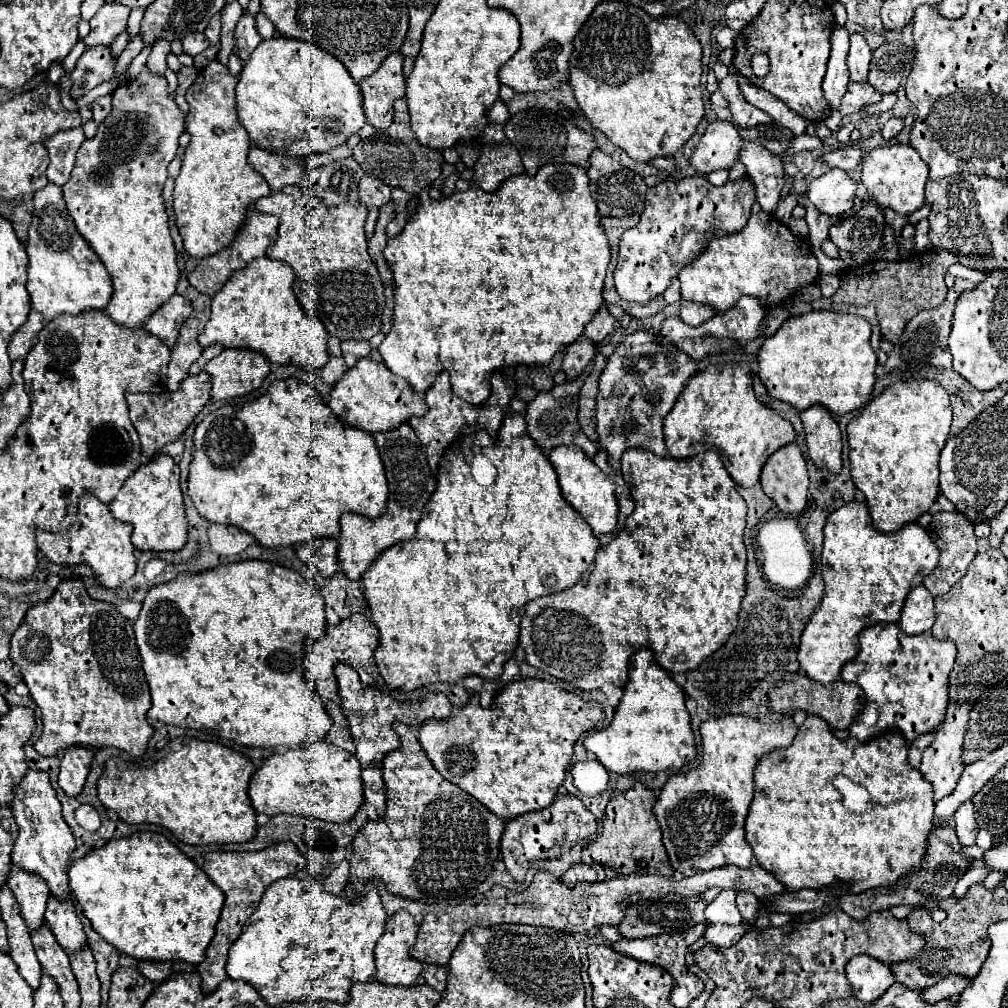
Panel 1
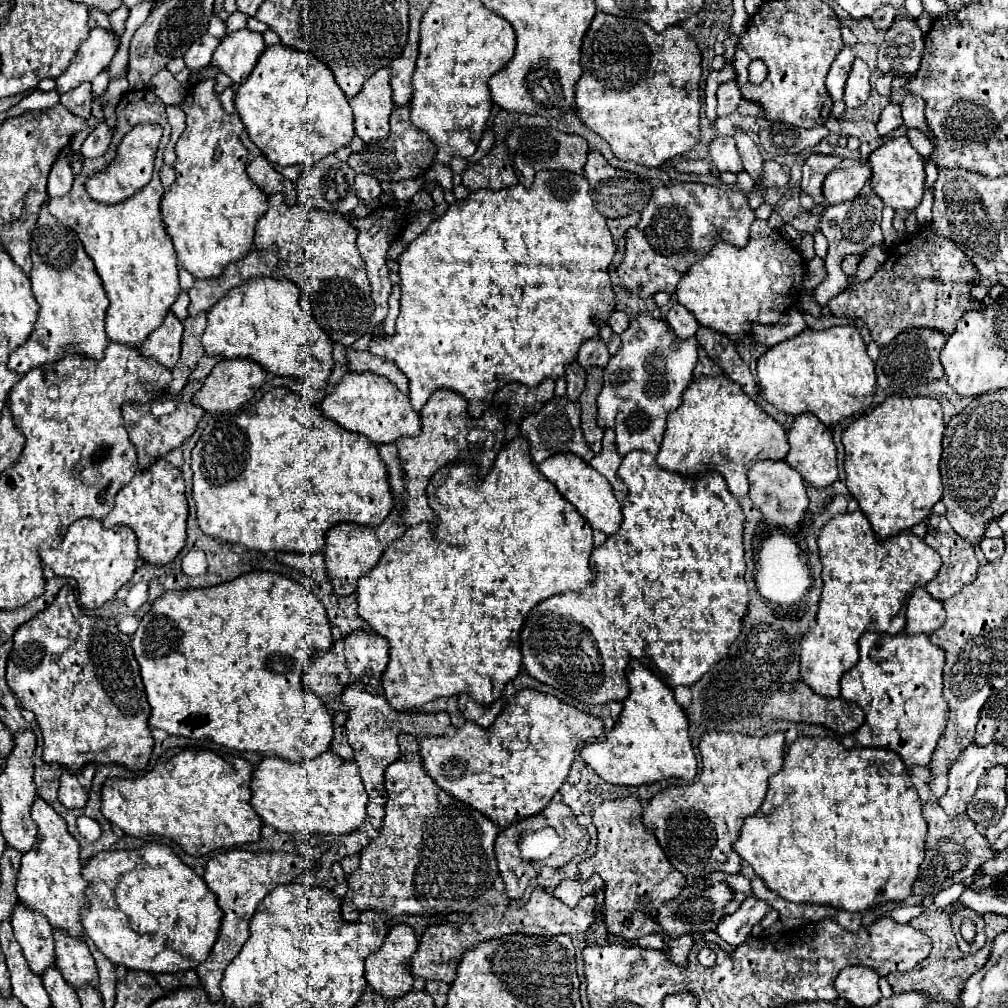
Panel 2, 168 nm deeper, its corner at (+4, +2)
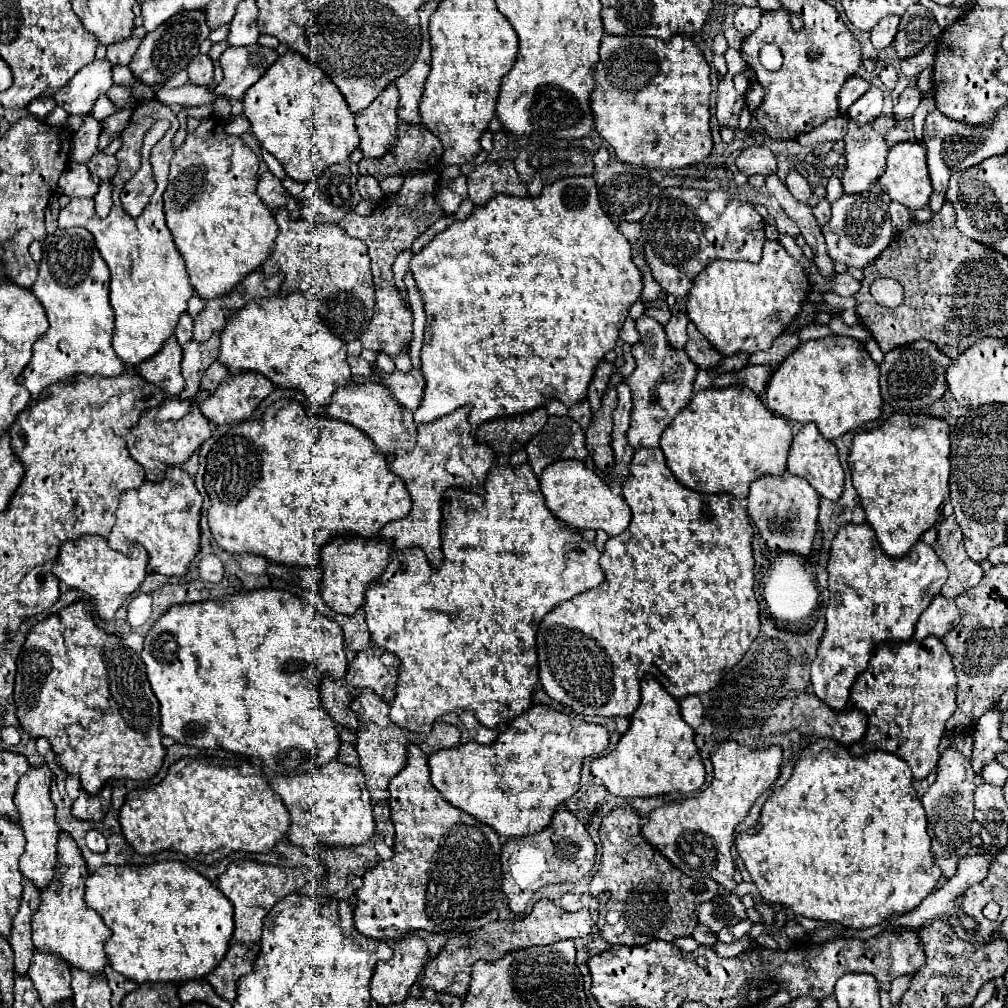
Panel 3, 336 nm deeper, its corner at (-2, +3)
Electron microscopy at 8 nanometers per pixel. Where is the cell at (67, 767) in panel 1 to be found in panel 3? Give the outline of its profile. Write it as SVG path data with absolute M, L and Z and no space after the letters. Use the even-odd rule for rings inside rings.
M106 786L100 794L90 796L88 792L80 790L78 800L74 800L72 806L72 814L78 820L90 820L90 822L102 822L106 812L110 810L110 802L112 802L112 788Z

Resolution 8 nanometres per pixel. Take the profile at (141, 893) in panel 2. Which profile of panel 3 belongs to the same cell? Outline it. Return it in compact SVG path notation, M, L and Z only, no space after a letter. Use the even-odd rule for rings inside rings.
M178 860L158 862L150 866L102 866L96 868L86 880L84 900L94 908L106 926L112 930L112 938L106 942L106 954L110 966L136 984L144 982L190 982L206 978L226 956L228 944L234 932L232 902L212 886L210 880L188 868Z

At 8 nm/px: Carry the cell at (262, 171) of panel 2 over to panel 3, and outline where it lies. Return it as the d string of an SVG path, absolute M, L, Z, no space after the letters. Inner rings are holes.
M264 172L258 180L258 190L256 194L260 196L260 200L272 210L276 212L278 208L286 208L292 220L300 218L300 210L296 200L282 188L282 182L272 174L272 172Z

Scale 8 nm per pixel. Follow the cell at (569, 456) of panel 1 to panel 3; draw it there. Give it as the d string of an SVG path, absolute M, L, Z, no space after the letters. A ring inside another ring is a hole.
M558 460L544 468L540 476L540 490L544 494L546 506L554 516L578 530L604 530L608 536L622 534L632 518L626 500L616 494L608 484L604 484L584 462L578 460Z

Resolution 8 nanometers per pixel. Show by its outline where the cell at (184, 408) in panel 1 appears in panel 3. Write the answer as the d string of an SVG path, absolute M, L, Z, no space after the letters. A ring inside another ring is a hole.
M192 404L190 412L180 418L180 420L168 420L168 422L152 422L152 410L146 412L140 418L140 424L134 426L128 436L126 436L126 444L130 450L130 456L134 460L138 460L138 464L142 464L144 472L146 472L146 480L150 482L160 482L164 478L166 468L170 466L180 466L182 462L186 462L204 440L208 440L212 436L212 426L210 422L202 416L202 412L198 410L196 404Z

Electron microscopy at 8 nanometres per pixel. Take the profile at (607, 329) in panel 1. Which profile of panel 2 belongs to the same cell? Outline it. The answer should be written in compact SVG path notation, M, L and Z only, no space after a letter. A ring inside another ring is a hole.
M600 335L584 341L584 345L580 347L578 351L578 363L588 369L592 365L598 365L598 367L606 367L610 359L610 353L608 353L608 347L606 343L600 339Z

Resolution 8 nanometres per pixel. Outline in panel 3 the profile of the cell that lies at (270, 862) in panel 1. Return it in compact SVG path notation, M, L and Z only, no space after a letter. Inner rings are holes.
M234 860L228 864L226 872L218 878L218 890L232 902L234 906L234 922L236 930L230 940L230 950L220 966L206 978L210 986L218 992L220 998L232 1002L236 998L236 980L254 968L254 960L260 952L260 934L262 924L270 908L280 902L288 894L296 894L302 886L316 878L316 868L282 868L282 866L268 866L258 864L254 860Z

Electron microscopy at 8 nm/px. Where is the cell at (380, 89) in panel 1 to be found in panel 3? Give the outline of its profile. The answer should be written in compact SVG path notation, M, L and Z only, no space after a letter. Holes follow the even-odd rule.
M390 84L366 110L358 112L356 128L360 134L360 150L366 158L380 158L396 144L398 128L398 90Z

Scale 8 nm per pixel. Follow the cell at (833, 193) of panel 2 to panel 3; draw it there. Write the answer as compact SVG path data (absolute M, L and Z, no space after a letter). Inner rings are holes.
M848 120L848 134L844 142L844 194L866 192L886 170L888 146L872 126L858 126L852 120Z

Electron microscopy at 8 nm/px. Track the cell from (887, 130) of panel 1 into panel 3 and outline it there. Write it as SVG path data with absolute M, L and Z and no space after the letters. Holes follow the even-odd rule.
M914 84L914 86L908 86L908 88L900 94L898 104L894 106L894 118L896 118L896 120L906 120L906 118L910 118L912 112L918 108L920 100L922 100L922 94L920 94L918 86L916 86L916 84Z

